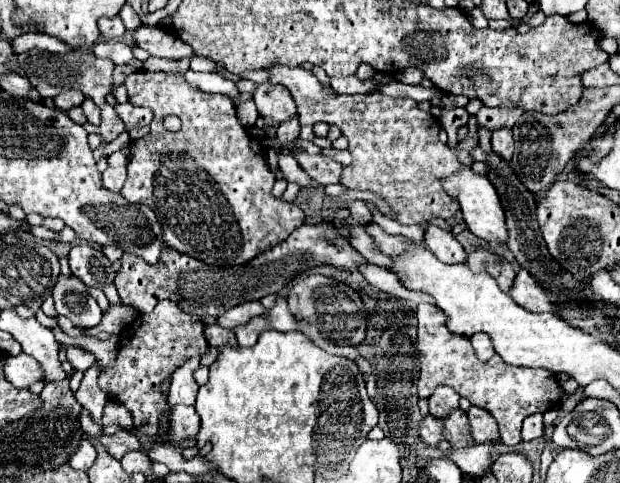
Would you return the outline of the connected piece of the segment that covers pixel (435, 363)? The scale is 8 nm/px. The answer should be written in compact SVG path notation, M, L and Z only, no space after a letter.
M419 303L417 307L419 321L419 397L429 397L435 385L449 385L461 397L467 397L471 405L487 409L495 421L499 423L499 433L505 445L517 445L521 441L521 423L525 417L533 413L545 413L559 405L563 397L563 387L557 377L547 369L529 369L529 367L513 367L505 363L499 355L493 355L489 361L481 363L477 355L473 355L473 347L467 337L453 335L445 327L445 313L429 303Z

